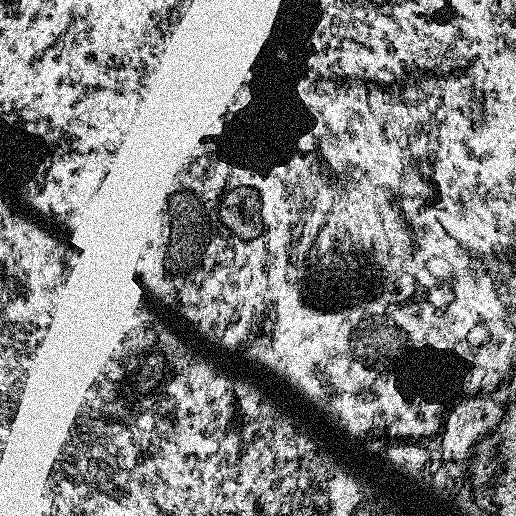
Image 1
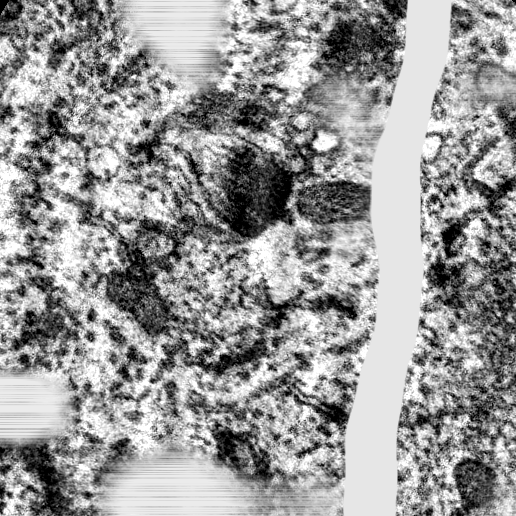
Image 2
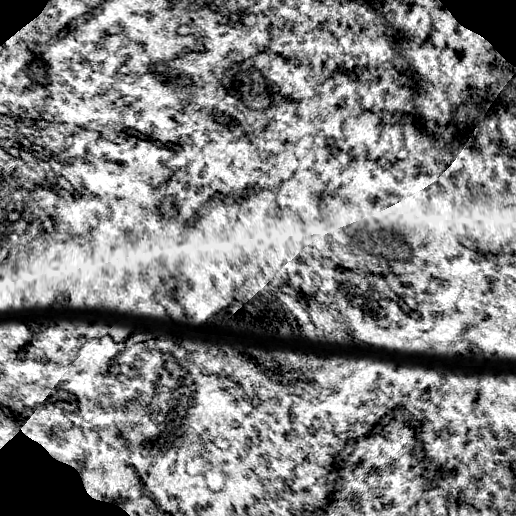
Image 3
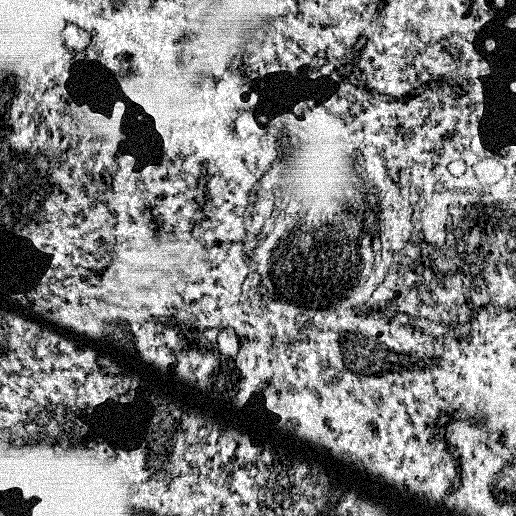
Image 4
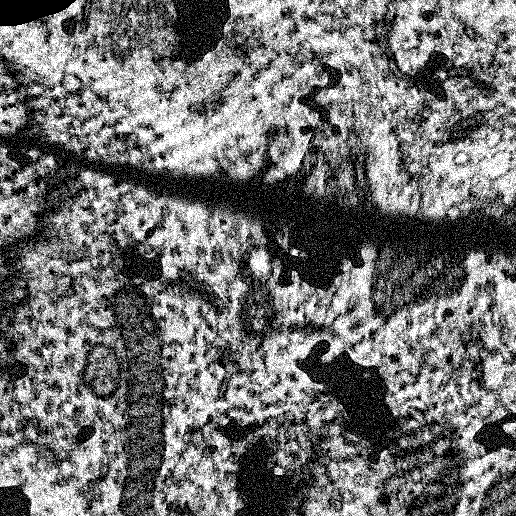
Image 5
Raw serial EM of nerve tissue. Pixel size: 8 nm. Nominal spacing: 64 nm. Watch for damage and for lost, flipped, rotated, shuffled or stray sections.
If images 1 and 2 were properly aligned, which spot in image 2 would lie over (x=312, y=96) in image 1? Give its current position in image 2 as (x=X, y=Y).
(x=114, y=120)

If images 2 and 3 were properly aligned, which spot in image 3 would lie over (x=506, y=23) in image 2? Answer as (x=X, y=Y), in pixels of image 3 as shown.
(x=59, y=453)

